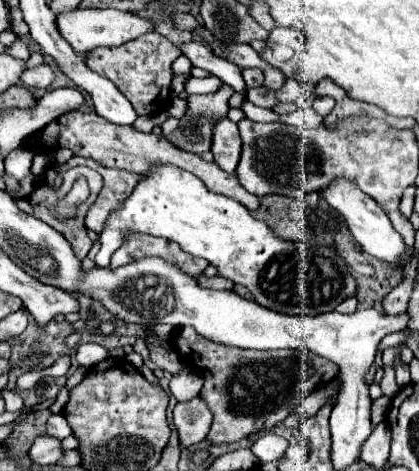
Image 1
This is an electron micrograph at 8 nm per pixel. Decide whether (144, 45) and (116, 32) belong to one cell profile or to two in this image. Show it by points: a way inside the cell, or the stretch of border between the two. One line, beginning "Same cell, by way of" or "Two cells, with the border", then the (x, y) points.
Two cells, with the border (83, 56), (93, 50), (93, 48), (120, 46), (147, 33), (154, 32)

